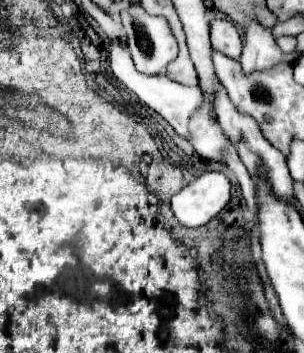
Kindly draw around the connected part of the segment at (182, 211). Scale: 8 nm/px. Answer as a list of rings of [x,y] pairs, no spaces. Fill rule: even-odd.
[[[204,173],[172,197],[172,211],[186,227],[202,227],[230,201],[232,185],[224,173]]]

